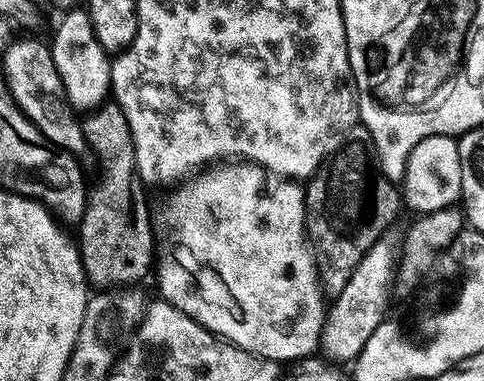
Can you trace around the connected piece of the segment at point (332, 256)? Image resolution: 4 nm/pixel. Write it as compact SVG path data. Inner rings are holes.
M363 140L351 141L341 144L326 168L317 169L304 189L304 228L309 242L313 246L320 245L320 283L332 299L350 283L350 275L354 275L354 267L362 263L366 251L393 228L400 205L402 209L402 193L397 182L386 179L380 162Z

